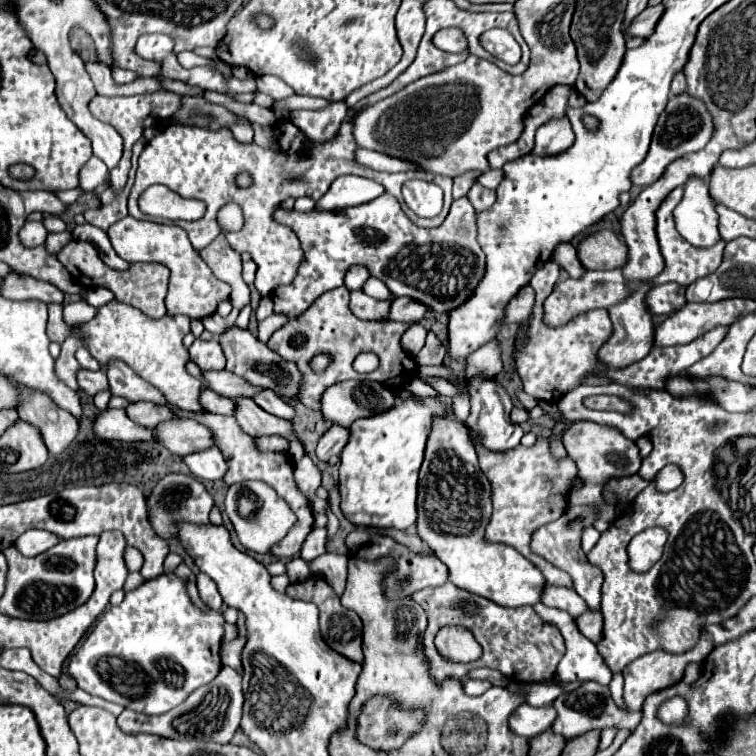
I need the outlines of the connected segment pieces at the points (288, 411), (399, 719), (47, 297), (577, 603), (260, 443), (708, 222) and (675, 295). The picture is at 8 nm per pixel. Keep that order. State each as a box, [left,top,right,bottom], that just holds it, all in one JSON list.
[[255,391,295,419],[355,695,425,751],[1,273,63,303],[543,585,589,619],[255,437,289,453],[675,181,719,247],[647,283,685,315]]

